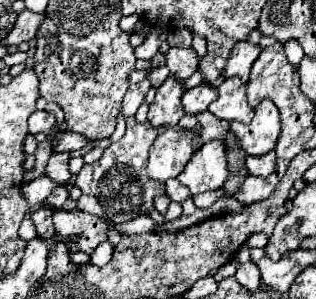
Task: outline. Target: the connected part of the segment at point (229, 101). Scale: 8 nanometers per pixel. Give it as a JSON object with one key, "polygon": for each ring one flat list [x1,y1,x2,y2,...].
{"polygon":[[227,77,217,87,219,97,209,105,209,111,225,121,243,121,249,123,253,117,253,109,245,99,245,83,239,77]]}

